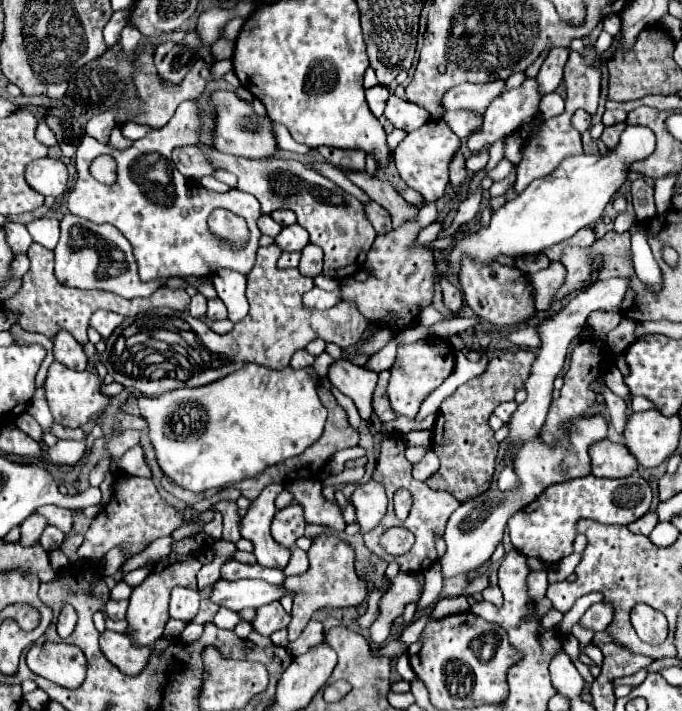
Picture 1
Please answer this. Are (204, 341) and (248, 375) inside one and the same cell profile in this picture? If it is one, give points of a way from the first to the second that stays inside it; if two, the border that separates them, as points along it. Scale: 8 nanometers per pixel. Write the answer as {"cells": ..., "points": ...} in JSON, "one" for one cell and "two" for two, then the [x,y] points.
{"cells":"two","points":[[213,383],[218,382],[221,378],[225,378],[226,375],[234,374],[237,370],[241,370],[244,365],[250,363],[275,370]]}

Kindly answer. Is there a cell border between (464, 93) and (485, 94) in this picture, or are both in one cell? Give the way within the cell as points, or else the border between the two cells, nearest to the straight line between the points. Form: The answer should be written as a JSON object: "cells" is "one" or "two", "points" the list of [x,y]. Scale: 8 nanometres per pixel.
{"cells":"one","points":[[474,97]]}

